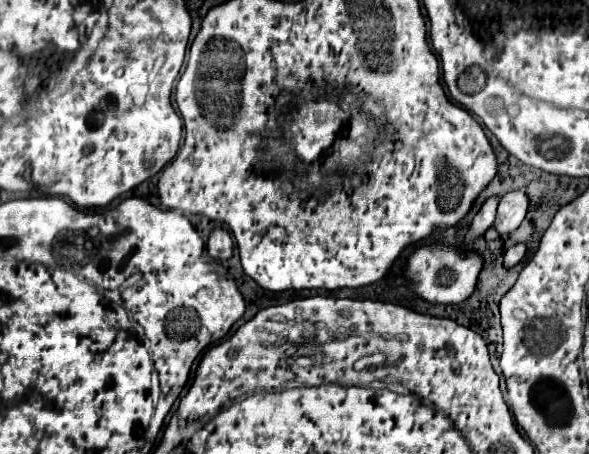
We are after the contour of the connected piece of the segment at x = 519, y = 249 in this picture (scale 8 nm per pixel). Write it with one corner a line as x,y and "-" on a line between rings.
515,244
515,246
511,246
509,250
507,250
507,254
505,254
505,268
513,268
515,264
519,264
521,260
523,260
523,256
525,256
525,252
527,252
527,246
525,244

